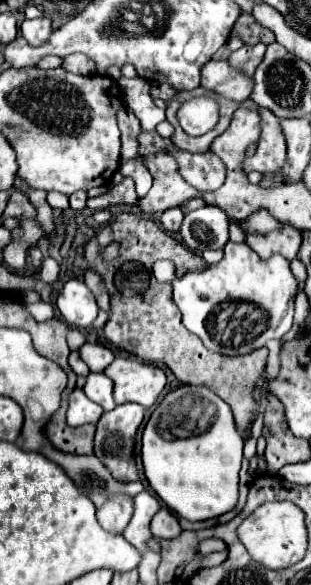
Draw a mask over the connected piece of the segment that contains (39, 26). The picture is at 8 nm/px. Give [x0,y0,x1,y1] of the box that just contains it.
[20,17,54,47]

